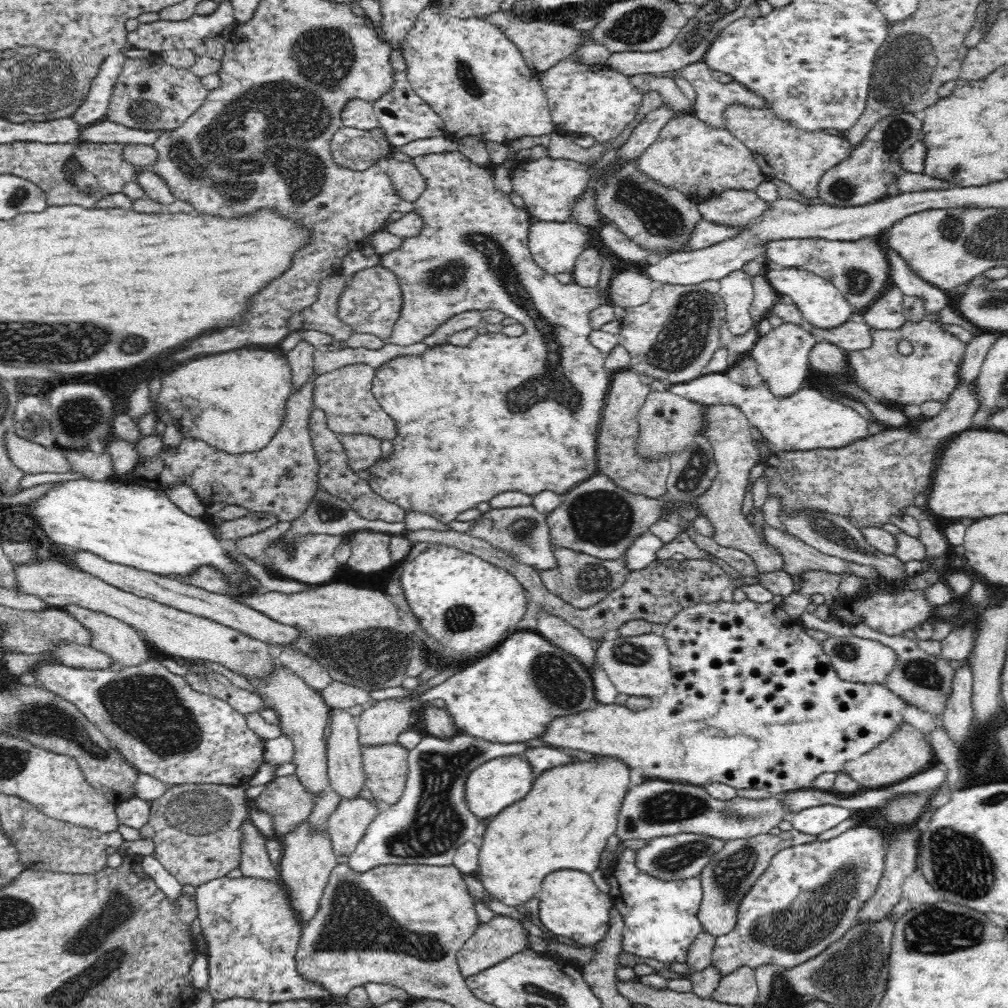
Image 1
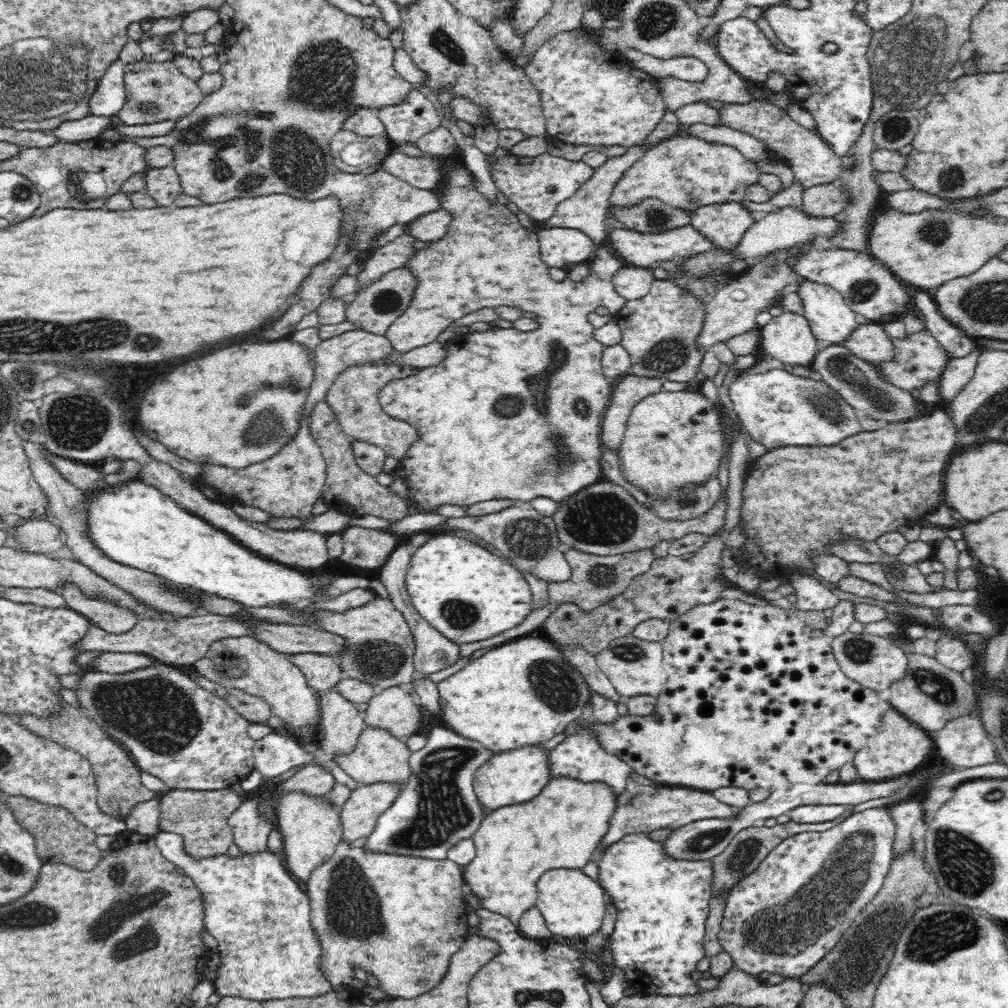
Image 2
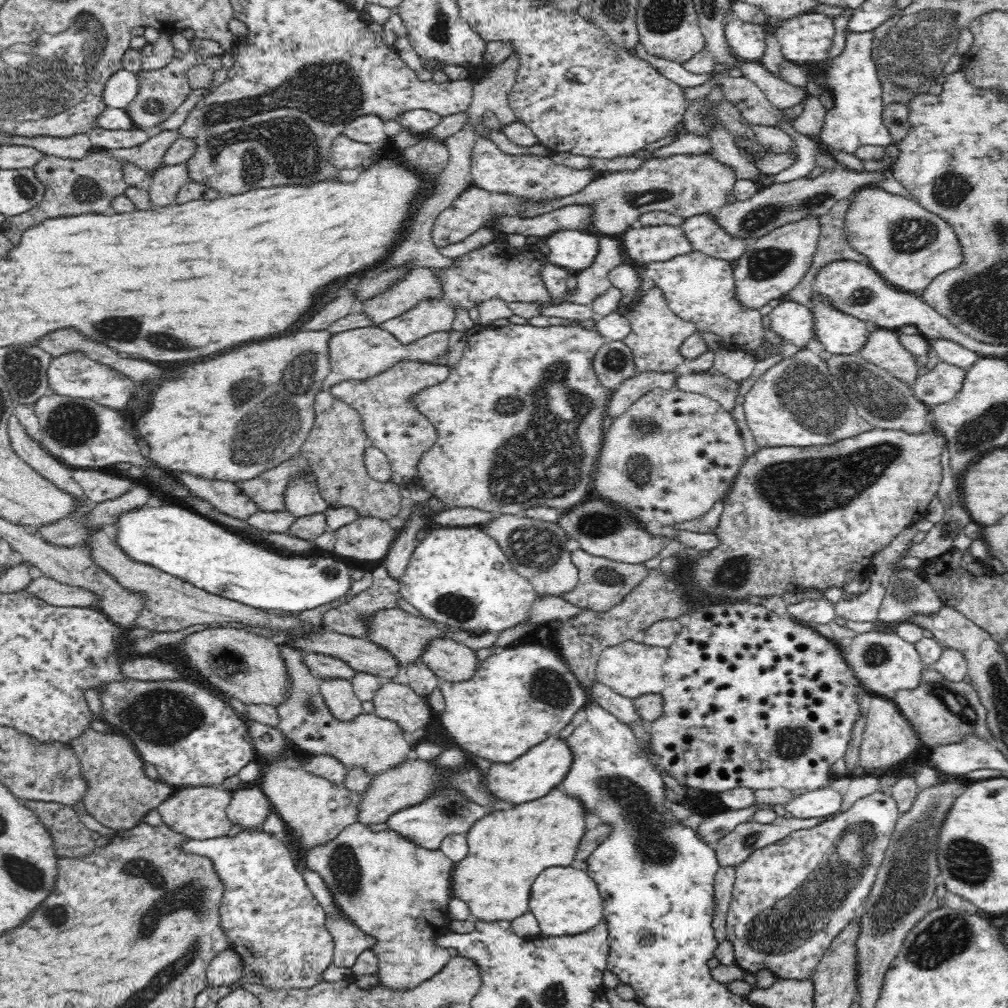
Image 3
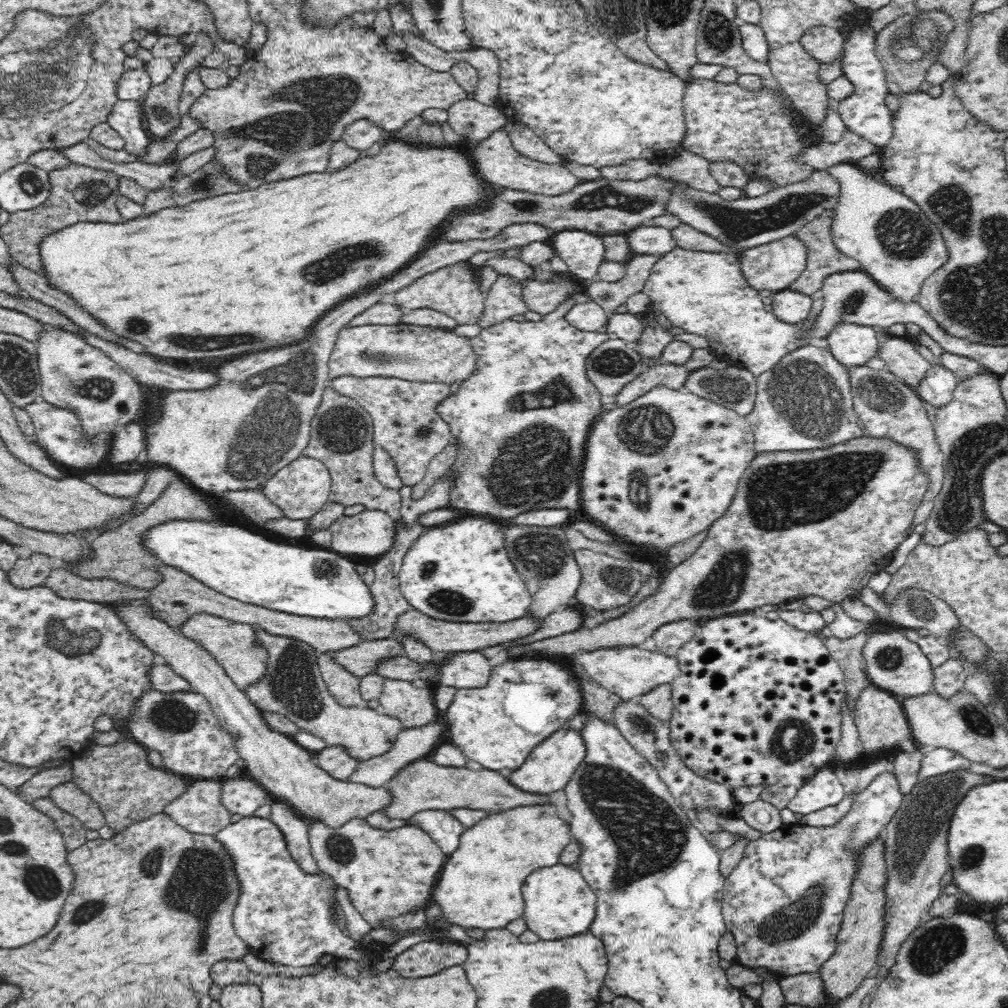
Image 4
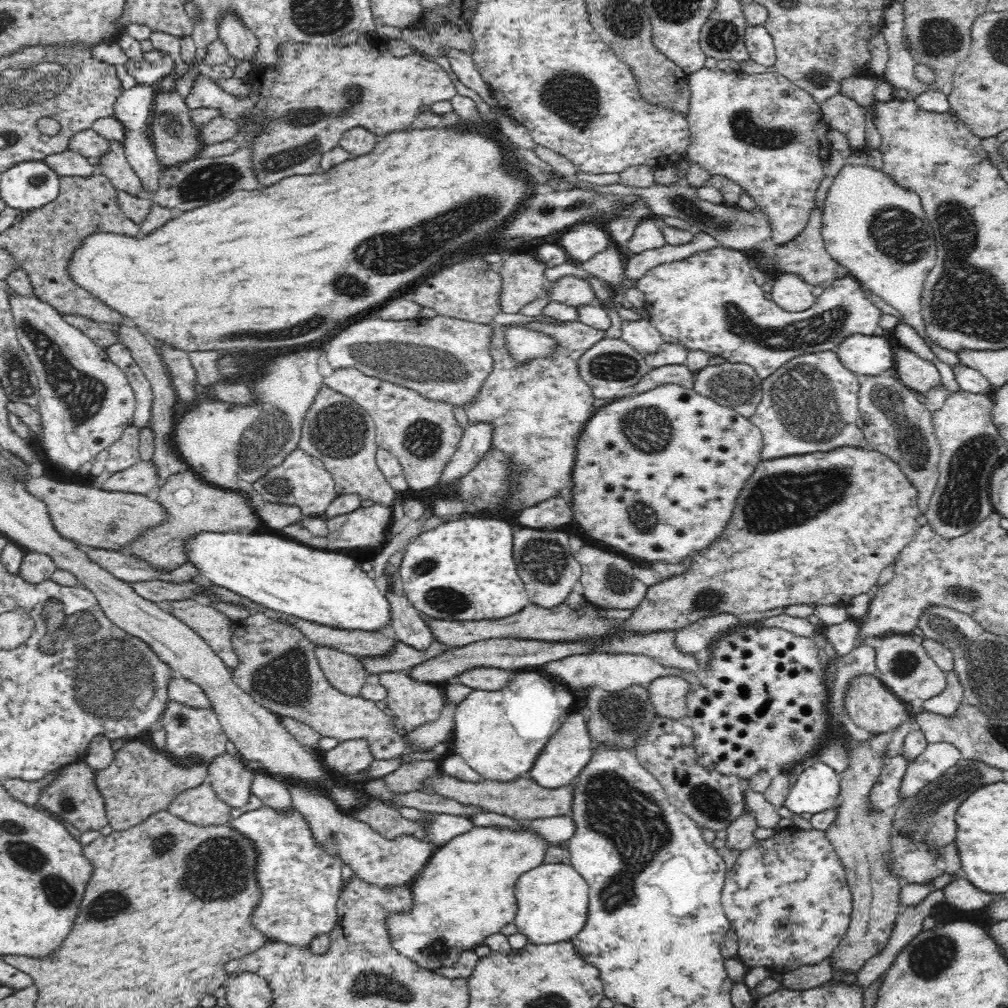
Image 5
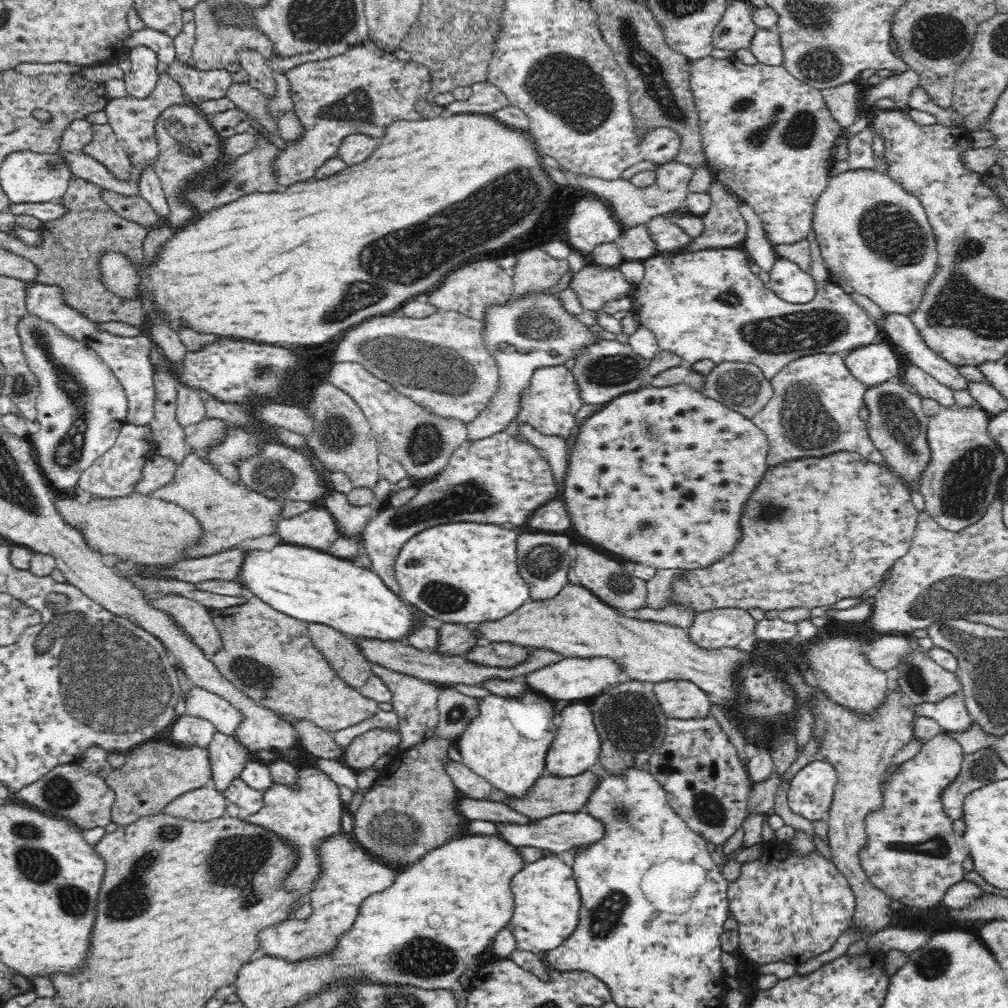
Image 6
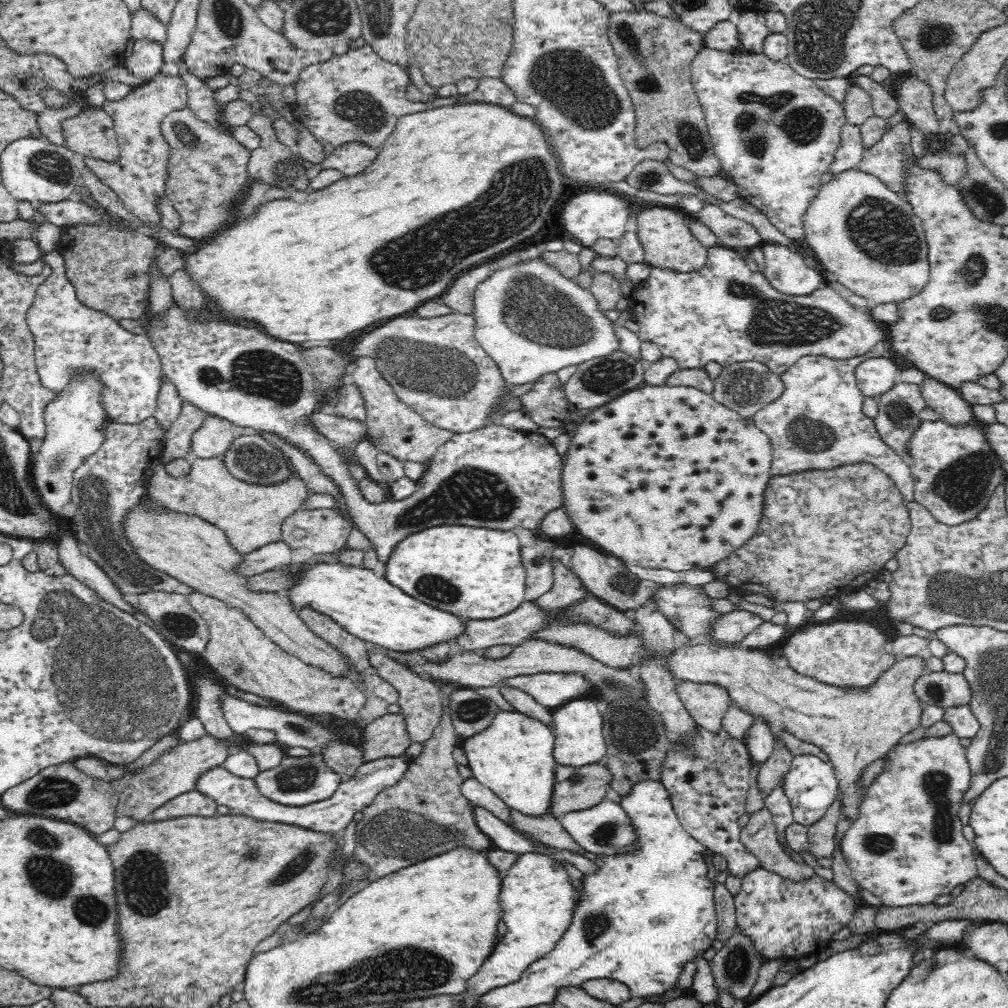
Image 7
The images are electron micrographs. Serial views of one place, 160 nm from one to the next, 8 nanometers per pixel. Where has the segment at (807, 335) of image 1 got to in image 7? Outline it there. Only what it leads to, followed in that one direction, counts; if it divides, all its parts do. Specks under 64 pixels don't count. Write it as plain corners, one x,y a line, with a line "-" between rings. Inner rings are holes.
766,242
760,246
765,262
763,275
766,277
766,281
781,294
810,296
810,294
814,294
817,289
825,285
824,277
816,269
809,266
800,254
778,243

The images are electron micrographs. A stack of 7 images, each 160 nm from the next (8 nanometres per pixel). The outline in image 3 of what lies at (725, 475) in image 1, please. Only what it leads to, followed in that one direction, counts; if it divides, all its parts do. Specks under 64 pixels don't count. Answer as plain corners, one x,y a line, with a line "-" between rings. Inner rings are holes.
596,494
563,510
557,522
566,531
568,538
579,542
580,549
584,552
622,563
644,563
677,540
675,536
652,535
632,512

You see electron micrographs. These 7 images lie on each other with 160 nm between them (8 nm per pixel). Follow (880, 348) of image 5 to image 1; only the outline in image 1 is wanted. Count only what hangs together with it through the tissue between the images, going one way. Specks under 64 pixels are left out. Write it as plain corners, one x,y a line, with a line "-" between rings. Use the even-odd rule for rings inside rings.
770,266
770,269
766,272
766,279
780,296
790,296
794,305
800,310
804,322
808,322
812,327
840,327
849,319
855,317
850,304
835,286
813,272
800,268

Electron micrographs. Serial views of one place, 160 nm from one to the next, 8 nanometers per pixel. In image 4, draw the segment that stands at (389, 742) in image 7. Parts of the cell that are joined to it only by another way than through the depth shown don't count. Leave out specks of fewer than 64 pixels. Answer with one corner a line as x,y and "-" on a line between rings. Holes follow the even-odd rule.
342,746
324,747
314,753
314,759
321,770
342,781
347,781
359,764
359,761
350,757

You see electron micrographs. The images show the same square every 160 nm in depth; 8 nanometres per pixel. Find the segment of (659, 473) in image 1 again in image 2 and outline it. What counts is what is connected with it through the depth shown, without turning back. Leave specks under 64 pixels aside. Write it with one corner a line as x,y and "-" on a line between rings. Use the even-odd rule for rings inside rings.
625,374
614,382
609,404
602,418
600,443
618,460
628,420
635,404
644,397
662,391
662,381
657,378

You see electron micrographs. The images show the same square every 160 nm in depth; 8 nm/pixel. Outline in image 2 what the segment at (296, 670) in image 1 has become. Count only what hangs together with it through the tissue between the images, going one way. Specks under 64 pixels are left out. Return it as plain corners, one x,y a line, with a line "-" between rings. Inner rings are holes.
300,652
300,654
288,654
288,660
305,674
311,688
318,691
328,691
344,678
337,660
330,655

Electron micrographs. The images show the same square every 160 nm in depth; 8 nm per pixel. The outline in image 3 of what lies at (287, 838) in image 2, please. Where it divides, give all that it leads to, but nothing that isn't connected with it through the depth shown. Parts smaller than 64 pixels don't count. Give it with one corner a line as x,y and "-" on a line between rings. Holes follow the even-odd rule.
291,752
274,762
257,762
262,770
262,792
285,823
286,831
290,832
291,838
294,839
298,847
295,852
299,862
305,862
307,852
336,839
342,830
357,822
356,814
363,798
362,794
349,792
341,785
309,774
303,768
302,760

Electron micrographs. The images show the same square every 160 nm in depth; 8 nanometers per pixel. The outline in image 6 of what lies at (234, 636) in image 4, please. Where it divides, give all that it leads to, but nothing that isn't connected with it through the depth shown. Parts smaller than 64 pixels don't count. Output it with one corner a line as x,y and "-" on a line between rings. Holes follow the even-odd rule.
176,594
154,596
149,601
154,608
167,612
207,656
212,656
223,648
219,630
208,607

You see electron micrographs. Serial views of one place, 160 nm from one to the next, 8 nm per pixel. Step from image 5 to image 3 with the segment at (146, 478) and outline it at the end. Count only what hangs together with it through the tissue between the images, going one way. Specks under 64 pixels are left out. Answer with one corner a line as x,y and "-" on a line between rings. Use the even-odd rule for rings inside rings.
72,467
72,478
80,483
85,495
92,503
112,500
132,490
137,483
103,473
103,470

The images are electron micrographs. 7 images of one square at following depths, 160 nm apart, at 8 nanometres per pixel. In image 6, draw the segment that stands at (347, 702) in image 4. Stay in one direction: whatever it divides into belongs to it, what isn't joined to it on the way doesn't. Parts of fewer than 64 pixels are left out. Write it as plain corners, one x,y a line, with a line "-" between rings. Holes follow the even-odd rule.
308,623
312,644
350,687
360,688
373,675
372,663
364,656
350,636
325,624

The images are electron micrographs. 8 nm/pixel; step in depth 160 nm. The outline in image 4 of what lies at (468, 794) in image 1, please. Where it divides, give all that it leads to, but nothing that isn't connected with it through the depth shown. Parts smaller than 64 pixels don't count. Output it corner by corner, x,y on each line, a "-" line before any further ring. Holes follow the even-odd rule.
564,726
562,729
553,732
546,740
542,740
535,746
527,760
520,765
516,771
505,772
506,777
513,786
521,792
529,794
549,795
553,792
565,789
574,772
584,761
586,745
578,732

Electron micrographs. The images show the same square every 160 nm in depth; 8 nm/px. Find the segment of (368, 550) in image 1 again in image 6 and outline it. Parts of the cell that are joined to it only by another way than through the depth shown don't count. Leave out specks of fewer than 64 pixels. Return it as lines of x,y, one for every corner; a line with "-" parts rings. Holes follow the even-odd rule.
332,487
330,494
322,502
322,507
334,517
336,529
344,539
360,538
369,520
384,506
385,504
352,506
344,493
334,491

